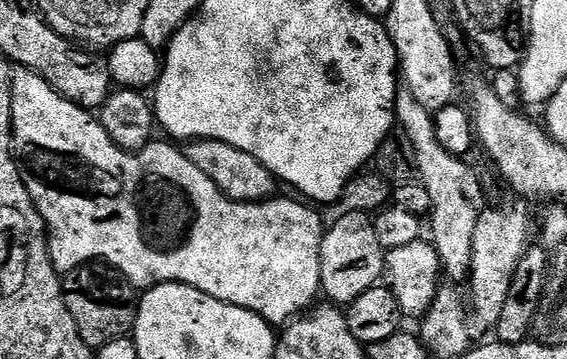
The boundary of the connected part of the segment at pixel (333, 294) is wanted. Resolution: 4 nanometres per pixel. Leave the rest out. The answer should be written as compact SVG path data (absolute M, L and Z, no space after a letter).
M354 212L340 218L335 225L325 229L320 246L321 291L325 299L335 306L349 306L360 294L375 287L386 271L386 252L380 238L376 238L376 226L371 213Z

